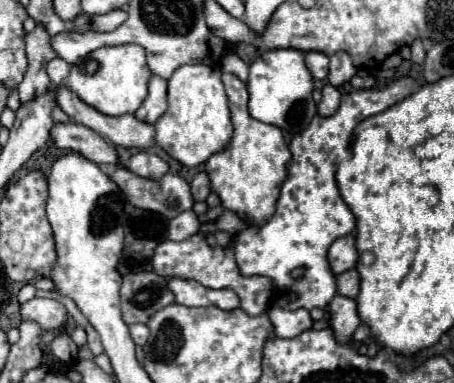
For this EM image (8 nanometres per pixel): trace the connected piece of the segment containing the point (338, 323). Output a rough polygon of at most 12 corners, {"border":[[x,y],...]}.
{"border":[[335,295],[329,305],[331,329],[341,343],[361,323],[357,303]]}

